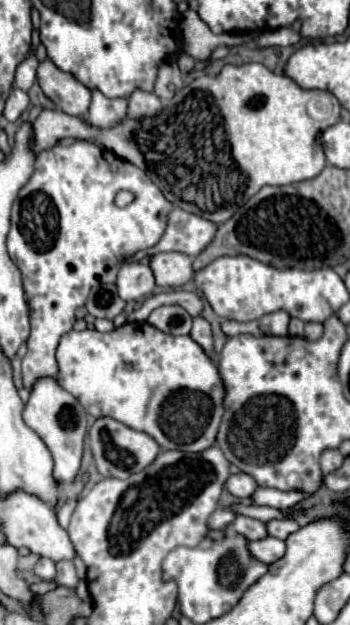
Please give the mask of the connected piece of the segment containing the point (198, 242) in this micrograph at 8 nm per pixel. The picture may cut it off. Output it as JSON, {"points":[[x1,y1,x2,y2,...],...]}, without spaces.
{"points":[[174,208,168,216,168,228,162,240,152,248,154,252,182,252,198,256,214,238,216,224,196,214]]}

